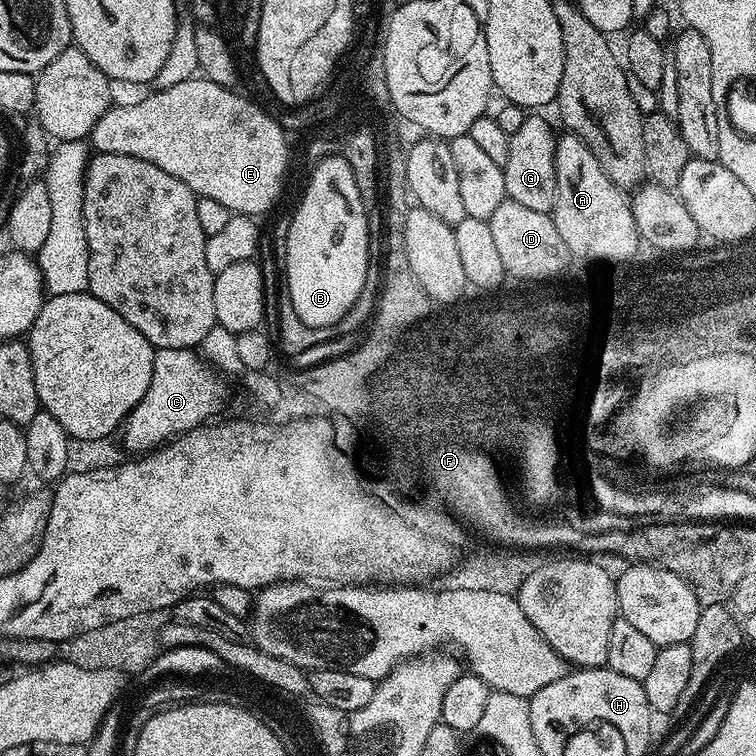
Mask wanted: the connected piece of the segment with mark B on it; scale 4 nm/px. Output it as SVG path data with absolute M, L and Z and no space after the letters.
M343 155L326 156L314 168L308 189L288 224L288 237L284 240L284 272L288 275L286 289L296 313L306 326L320 328L339 325L339 320L347 317L363 288L368 267L368 244L362 240L362 227L368 223L368 215L350 162Z

